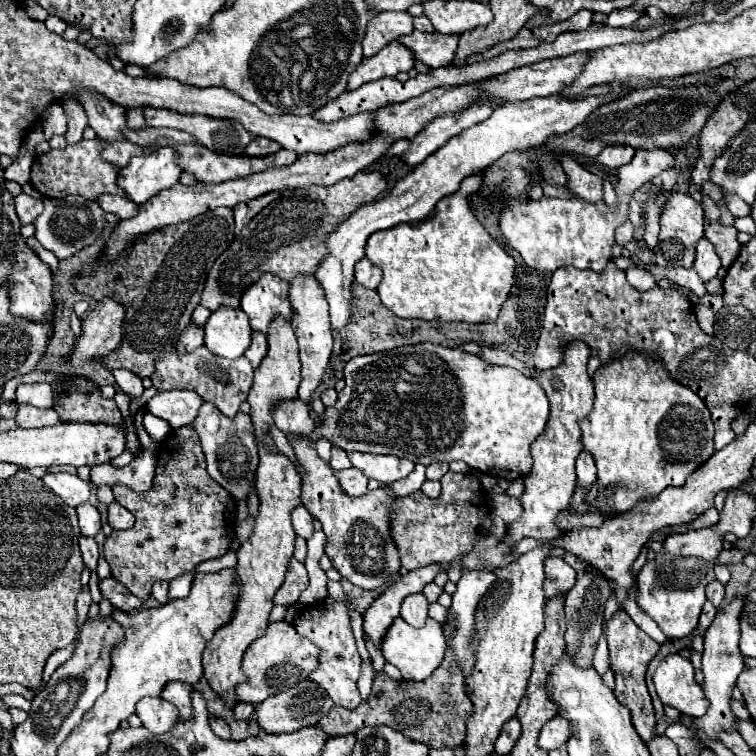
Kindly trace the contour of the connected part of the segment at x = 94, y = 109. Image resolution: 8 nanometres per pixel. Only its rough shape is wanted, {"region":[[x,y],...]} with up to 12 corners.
{"region":[[76,89],[90,127],[120,141],[126,109],[90,89]]}

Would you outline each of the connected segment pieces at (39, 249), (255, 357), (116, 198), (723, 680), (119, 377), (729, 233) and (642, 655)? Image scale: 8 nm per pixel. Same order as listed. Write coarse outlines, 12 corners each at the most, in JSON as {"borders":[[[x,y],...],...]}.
{"borders":[[[28,239],[30,247],[50,267],[54,276],[59,261],[52,252],[44,249],[36,239]],[[252,331],[244,357],[258,367],[268,347],[266,335]],[[104,193],[96,201],[106,213],[130,219],[138,205],[120,195]],[[744,599],[718,609],[704,633],[710,709],[694,725],[712,739],[736,731],[730,697],[744,669]],[[98,355],[94,360],[114,375],[116,383],[132,399],[144,391],[142,379],[126,369],[110,369]],[[706,221],[710,237],[722,267],[728,269],[738,257],[738,231],[720,221]],[[620,609],[606,623],[616,699],[642,737],[654,737],[646,689],[660,645]]]}

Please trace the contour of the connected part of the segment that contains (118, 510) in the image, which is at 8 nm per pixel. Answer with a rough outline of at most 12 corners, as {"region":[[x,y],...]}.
{"region":[[114,501],[108,505],[108,525],[130,529],[134,515]]}

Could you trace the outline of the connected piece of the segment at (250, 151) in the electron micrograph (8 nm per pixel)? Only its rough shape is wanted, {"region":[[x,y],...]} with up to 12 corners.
{"region":[[256,137],[244,155],[264,157],[274,155],[282,147],[264,137]]}

